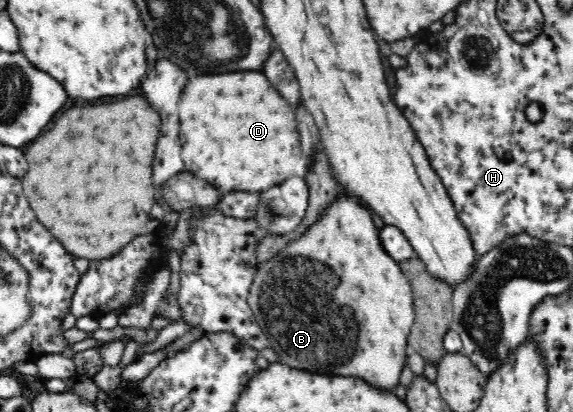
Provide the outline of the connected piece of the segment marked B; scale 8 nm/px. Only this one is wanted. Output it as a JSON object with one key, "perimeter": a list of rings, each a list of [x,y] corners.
{"perimeter":[[[340,186],[338,197],[318,215],[318,221],[314,221],[312,225],[308,225],[308,229],[304,229],[304,233],[295,235],[295,239],[291,240],[284,249],[268,261],[258,262],[258,271],[254,275],[247,297],[248,305],[256,318],[256,322],[260,325],[260,329],[268,338],[268,348],[274,349],[278,353],[278,361],[286,363],[290,367],[296,369],[304,369],[310,373],[328,373],[328,375],[354,375],[354,377],[362,377],[364,381],[368,381],[370,385],[378,387],[378,389],[386,389],[392,391],[395,385],[400,385],[400,371],[406,363],[406,346],[408,333],[414,323],[414,300],[409,279],[402,273],[398,262],[388,253],[386,253],[379,234],[380,229],[374,225],[372,220],[372,211],[367,203],[364,203],[359,197],[350,195]]]}

